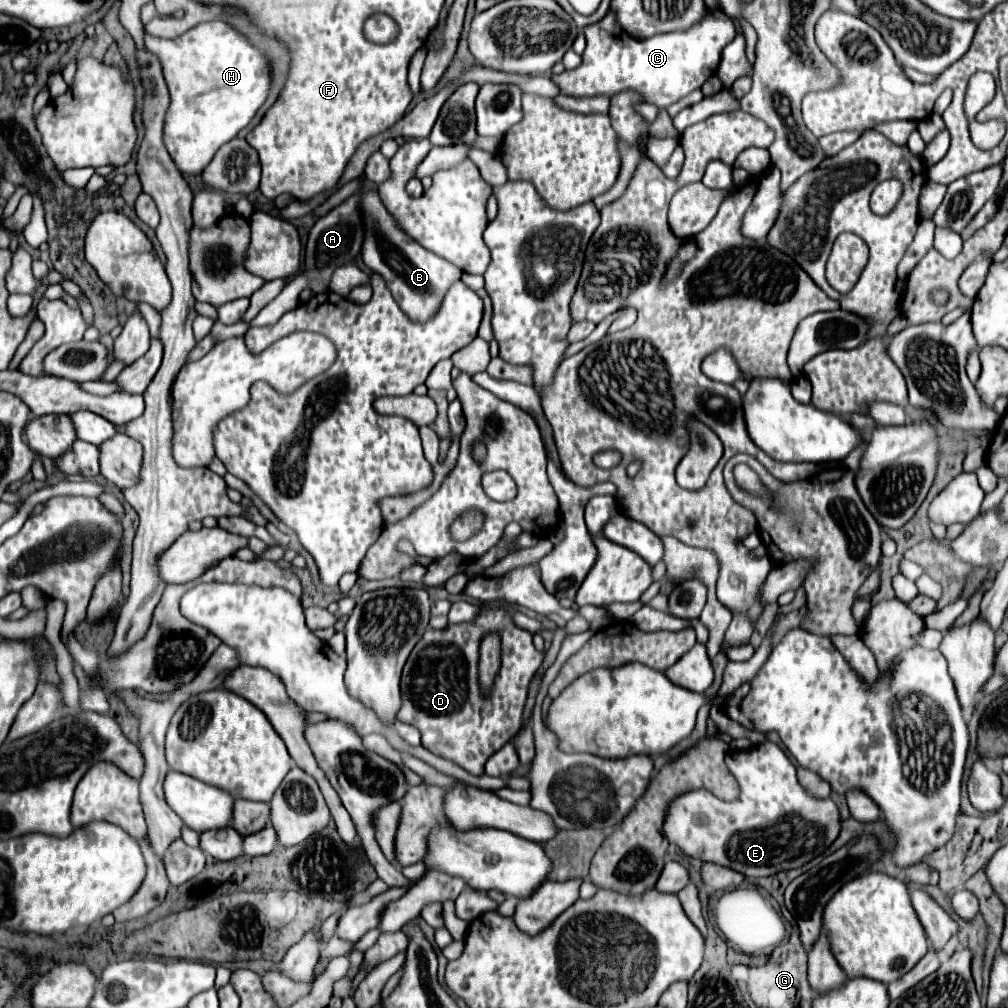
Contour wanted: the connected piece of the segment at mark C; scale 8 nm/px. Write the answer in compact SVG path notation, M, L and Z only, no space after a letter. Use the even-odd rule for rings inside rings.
M720 10L708 12L700 22L684 32L656 34L652 38L636 40L628 36L614 20L612 12L600 24L584 30L586 50L582 64L574 70L566 70L552 80L560 86L562 94L568 96L596 96L596 94L618 94L624 90L638 92L644 102L666 108L692 90L700 88L710 76L714 76L722 48L734 40L734 22Z

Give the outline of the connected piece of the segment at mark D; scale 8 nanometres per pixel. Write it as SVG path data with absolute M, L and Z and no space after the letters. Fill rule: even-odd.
M486 610L468 624L450 624L444 630L428 628L404 666L402 708L396 718L422 732L426 750L480 776L486 760L520 732L528 686L542 662L544 654L534 648L532 634L512 624L504 612ZM488 632L500 634L501 667L494 692L484 700L478 690L477 667L480 640Z

